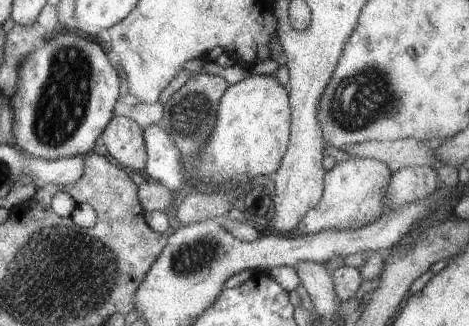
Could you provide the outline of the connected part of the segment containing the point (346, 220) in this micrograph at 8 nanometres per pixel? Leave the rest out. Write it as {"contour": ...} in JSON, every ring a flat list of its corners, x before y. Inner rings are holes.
{"contour":[[353,158,335,162,323,175,323,188,319,202,311,207,297,223,301,235,315,234,320,230,358,228,372,223,385,212,387,183,393,174,393,166,375,159]]}

